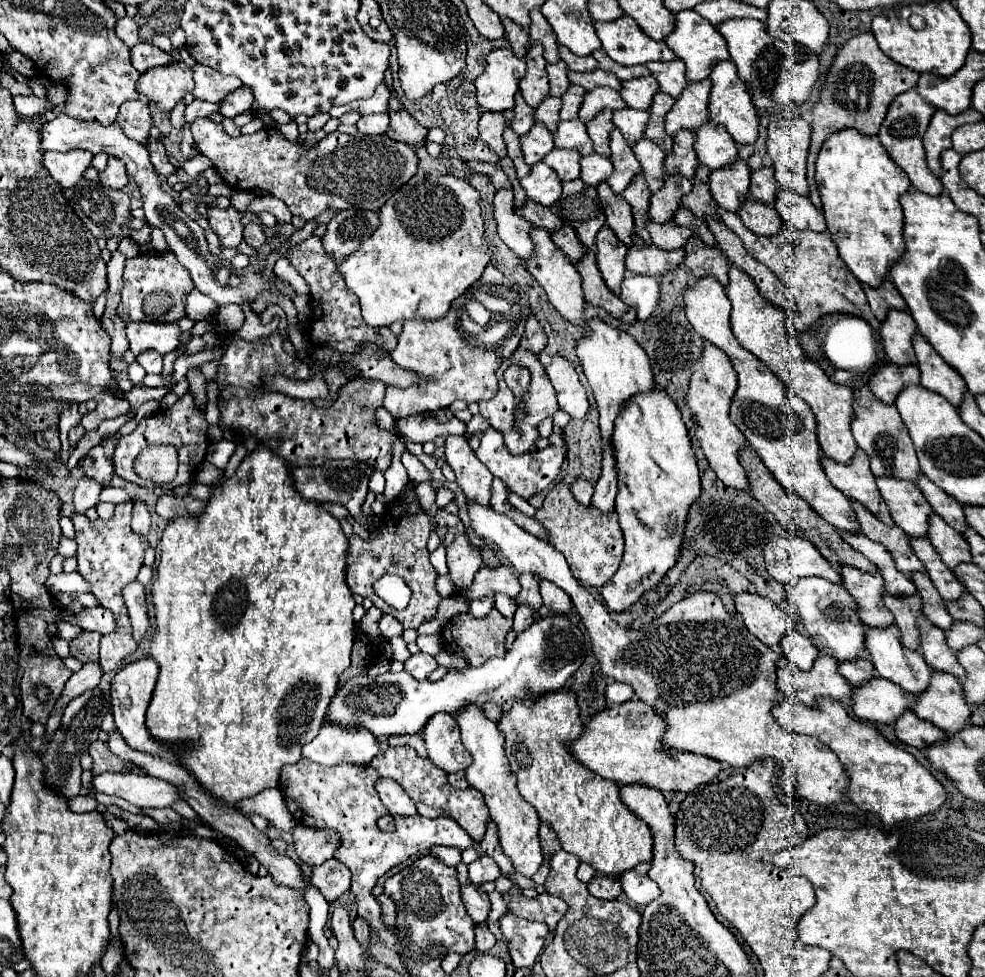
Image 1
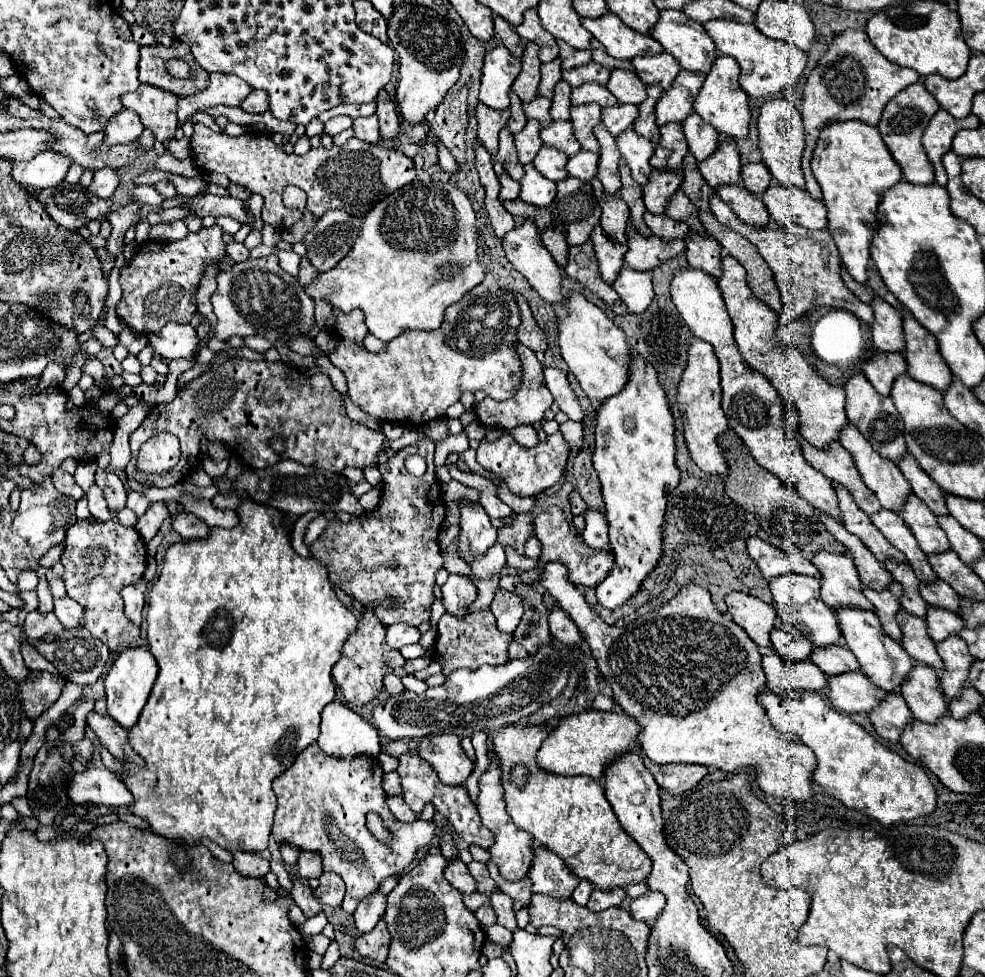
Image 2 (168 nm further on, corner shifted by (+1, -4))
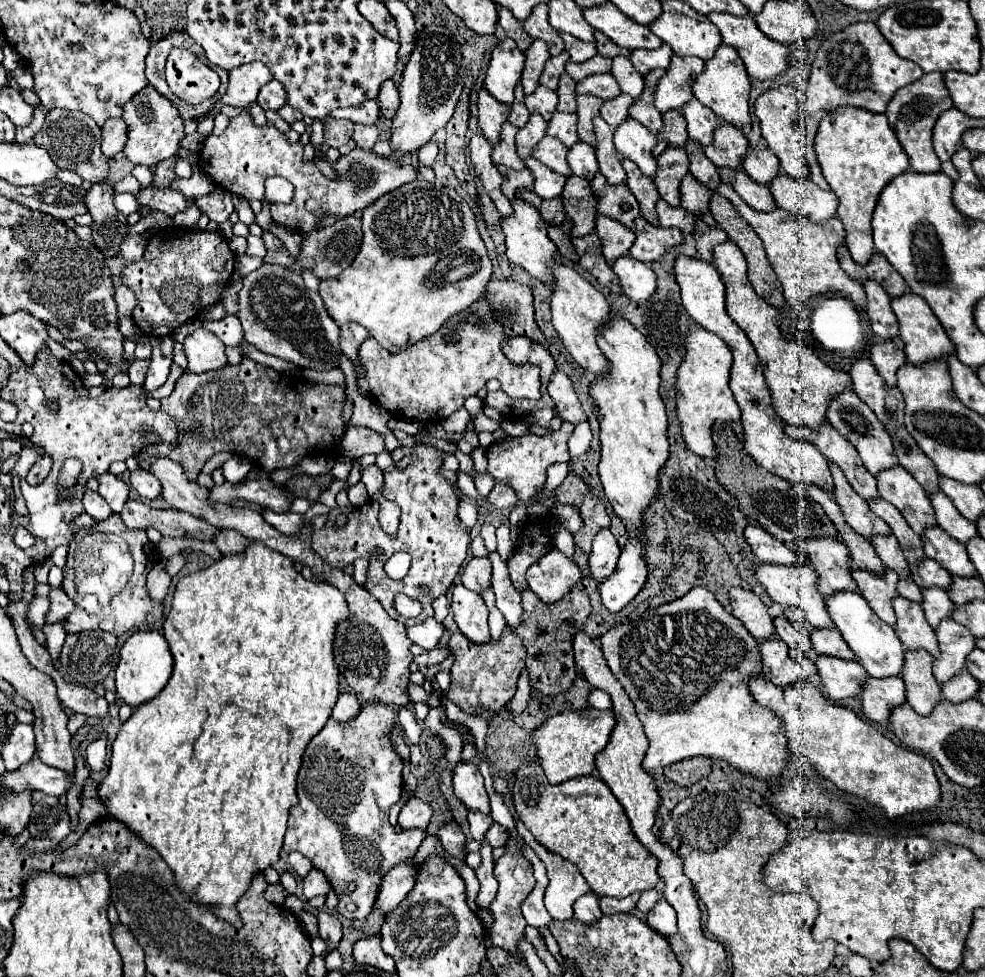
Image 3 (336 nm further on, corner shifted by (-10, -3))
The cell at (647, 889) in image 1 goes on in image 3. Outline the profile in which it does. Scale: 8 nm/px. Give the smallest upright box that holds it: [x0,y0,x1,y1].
[646,898,676,938]

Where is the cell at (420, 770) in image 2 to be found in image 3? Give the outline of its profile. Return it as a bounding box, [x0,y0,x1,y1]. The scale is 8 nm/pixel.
[486,824,510,848]

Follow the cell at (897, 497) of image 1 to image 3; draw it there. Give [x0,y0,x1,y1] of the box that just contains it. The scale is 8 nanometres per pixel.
[828,386,898,476]

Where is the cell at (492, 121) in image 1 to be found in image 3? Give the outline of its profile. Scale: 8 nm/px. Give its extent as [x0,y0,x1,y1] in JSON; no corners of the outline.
[478,88,510,144]

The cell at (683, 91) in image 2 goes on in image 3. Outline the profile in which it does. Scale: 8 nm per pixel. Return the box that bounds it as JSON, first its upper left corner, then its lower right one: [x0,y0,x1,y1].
[654,56,704,114]

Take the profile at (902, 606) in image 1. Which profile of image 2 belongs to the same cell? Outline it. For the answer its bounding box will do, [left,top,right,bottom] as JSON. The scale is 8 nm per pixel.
[863,583,901,641]

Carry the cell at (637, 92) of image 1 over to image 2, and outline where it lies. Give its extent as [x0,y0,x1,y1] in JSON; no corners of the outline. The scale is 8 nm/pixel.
[607,71,647,105]

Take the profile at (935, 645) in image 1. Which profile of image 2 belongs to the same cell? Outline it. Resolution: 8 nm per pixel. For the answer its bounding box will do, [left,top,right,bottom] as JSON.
[897,609,945,671]

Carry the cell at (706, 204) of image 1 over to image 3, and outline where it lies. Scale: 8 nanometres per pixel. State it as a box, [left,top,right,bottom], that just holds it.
[684,138,720,190]

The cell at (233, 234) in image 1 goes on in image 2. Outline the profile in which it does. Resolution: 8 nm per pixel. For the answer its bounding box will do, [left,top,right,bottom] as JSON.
[117,225,225,333]

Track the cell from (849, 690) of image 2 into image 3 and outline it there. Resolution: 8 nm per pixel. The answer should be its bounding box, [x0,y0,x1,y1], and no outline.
[814,656,868,700]

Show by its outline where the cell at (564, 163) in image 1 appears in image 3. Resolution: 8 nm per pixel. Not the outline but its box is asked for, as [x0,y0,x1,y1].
[532,136,570,176]

